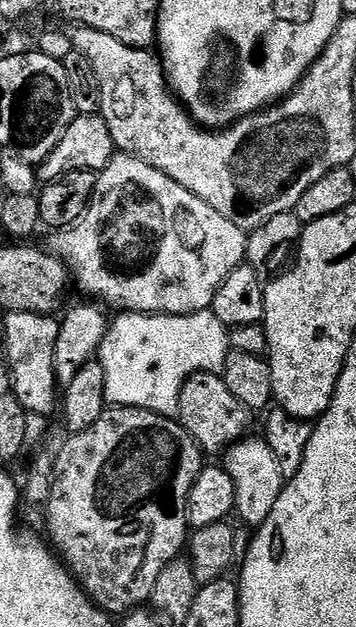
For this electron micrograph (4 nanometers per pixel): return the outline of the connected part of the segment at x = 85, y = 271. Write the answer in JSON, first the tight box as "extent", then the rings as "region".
{"extent":[50,154,248,316],"region":[[[123,154],[113,155],[111,162],[98,173],[94,203],[89,207],[84,219],[78,224],[73,224],[67,230],[57,231],[53,236],[56,237],[53,238],[52,245],[50,245],[51,251],[63,260],[75,287],[77,284],[88,295],[85,297],[95,298],[101,305],[107,306],[109,309],[111,309],[110,307],[121,307],[120,309],[123,309],[124,312],[147,312],[150,316],[181,316],[182,314],[209,311],[214,294],[218,290],[218,286],[226,280],[226,274],[230,274],[230,270],[245,263],[244,255],[248,245],[245,229],[234,226],[234,222],[228,221],[227,218],[222,218],[222,214],[218,214],[218,210],[214,210],[214,206],[206,206],[206,202],[202,202],[202,198],[190,194],[190,190],[186,190],[186,186],[178,186],[178,182],[174,182],[174,178],[166,178],[166,174],[162,174],[162,170],[154,170],[154,166],[146,166],[146,162]]]}

